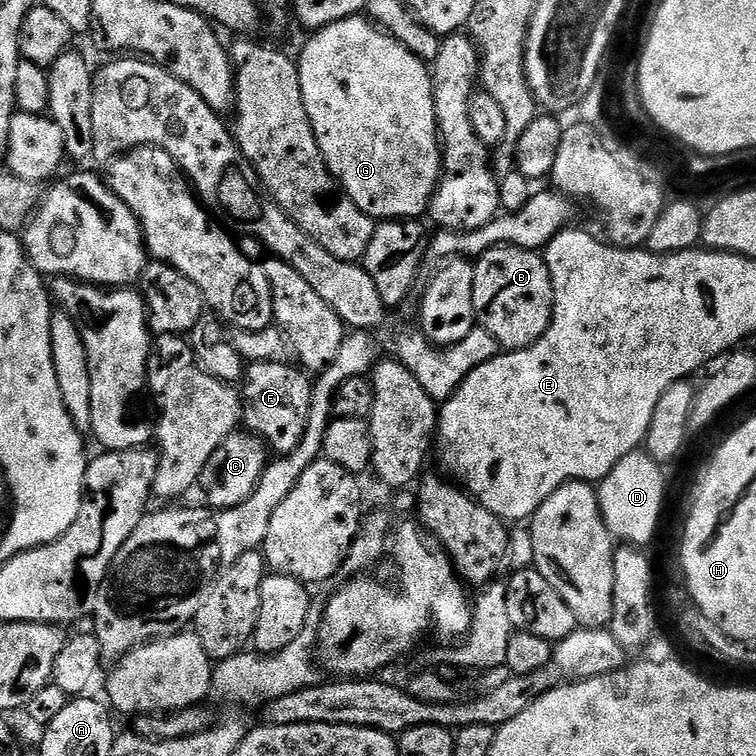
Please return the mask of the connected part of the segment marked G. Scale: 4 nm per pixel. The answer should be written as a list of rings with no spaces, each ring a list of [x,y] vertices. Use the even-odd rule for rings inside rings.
[[[363,15],[351,16],[340,22],[334,22],[325,28],[315,29],[312,36],[304,44],[304,49],[298,55],[300,81],[302,82],[302,102],[306,106],[306,114],[310,118],[310,126],[314,130],[314,138],[318,142],[318,150],[331,170],[332,177],[344,189],[344,193],[352,199],[366,215],[377,222],[386,220],[407,220],[420,218],[427,213],[432,195],[436,193],[436,183],[440,181],[442,171],[442,149],[440,133],[436,130],[436,111],[434,110],[434,94],[432,93],[432,74],[429,65],[419,60],[402,42],[398,42],[387,32],[381,30],[371,20]]]

